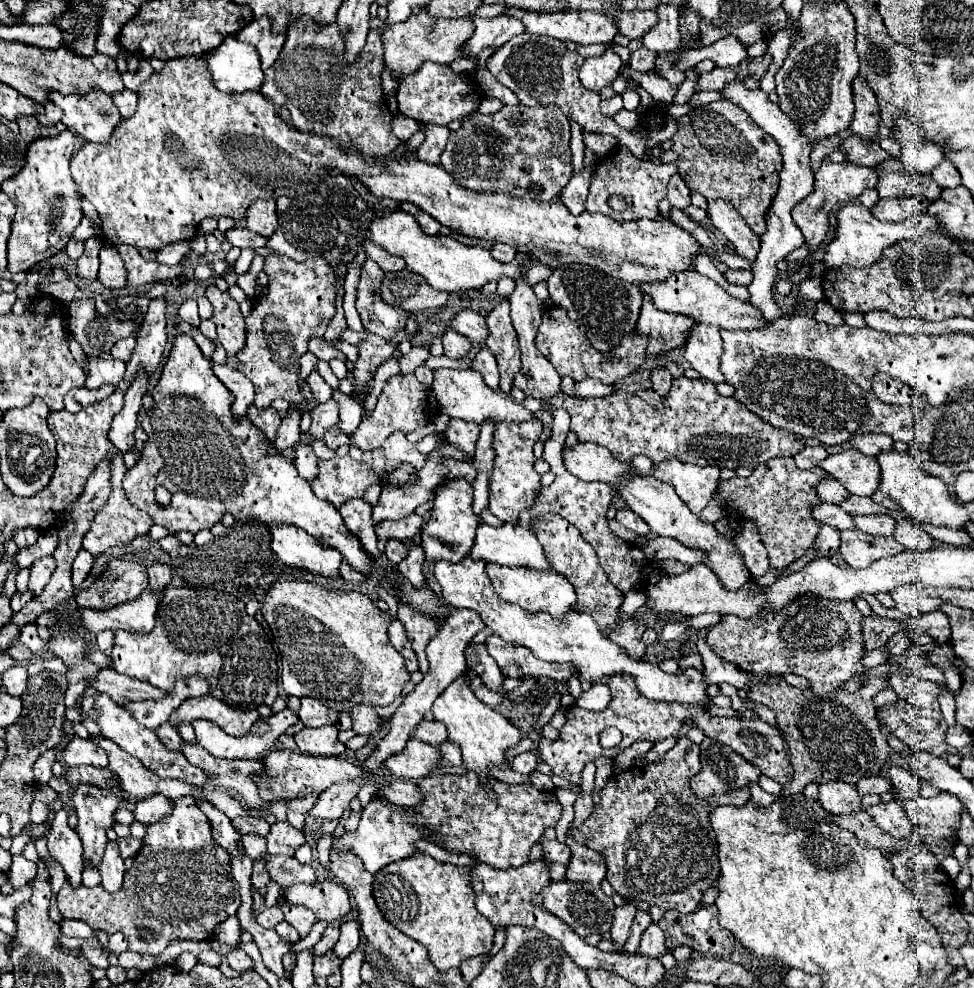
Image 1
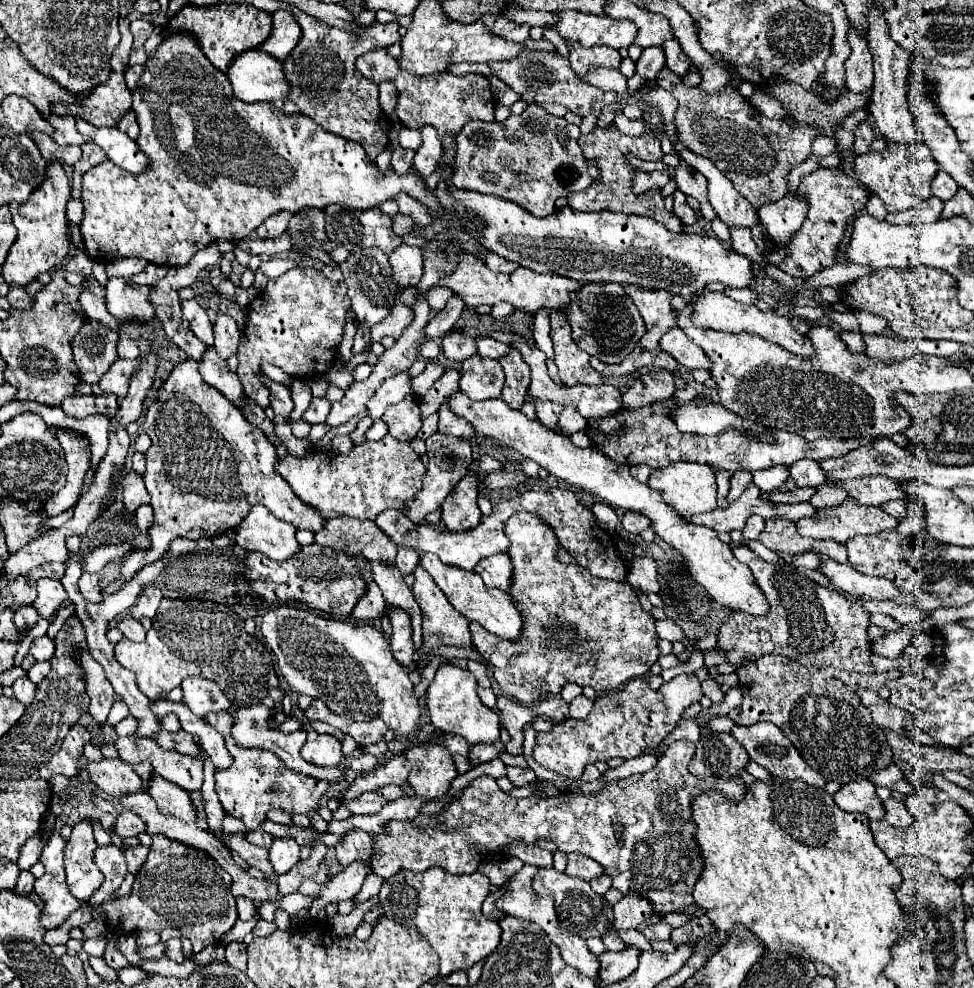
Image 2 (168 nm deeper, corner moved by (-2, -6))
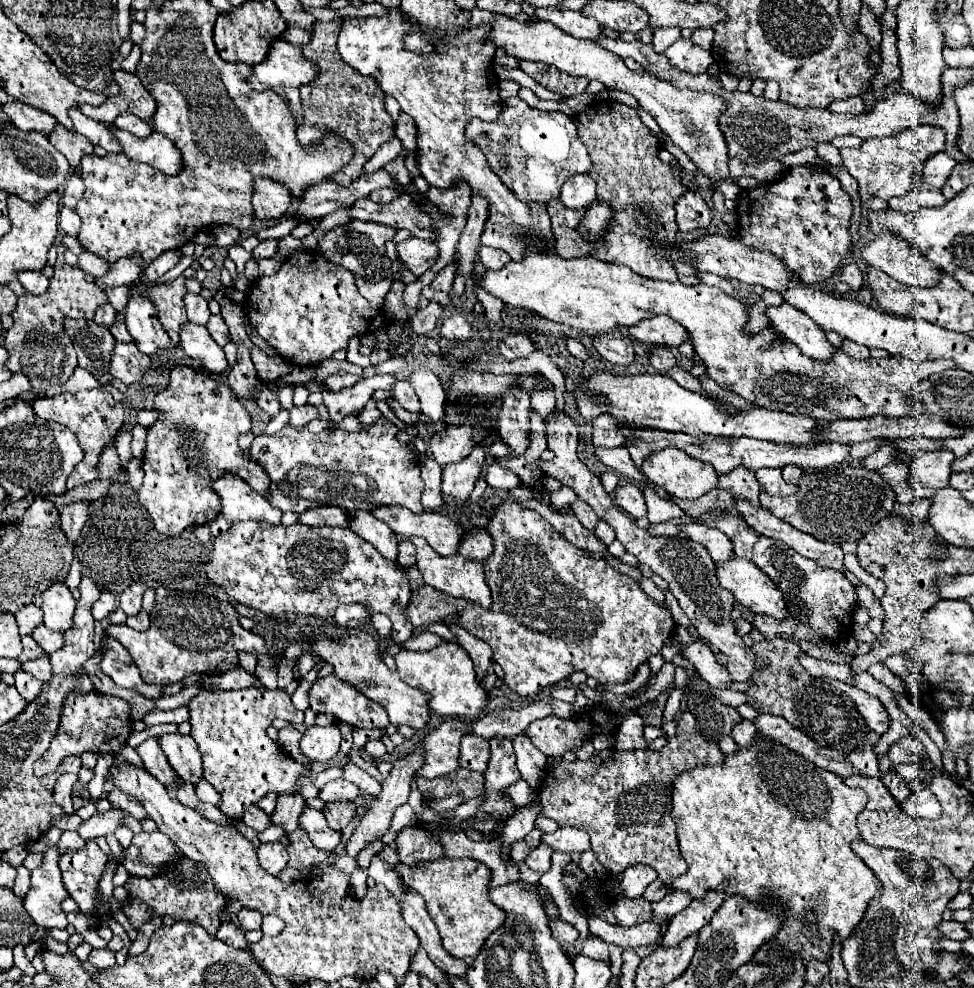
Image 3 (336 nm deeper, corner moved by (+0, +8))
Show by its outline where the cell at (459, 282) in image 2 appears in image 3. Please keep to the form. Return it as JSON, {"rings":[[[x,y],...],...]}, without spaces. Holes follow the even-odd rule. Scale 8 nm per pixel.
{"rings":[[[528,254],[522,262],[510,262],[502,270],[486,270],[486,274],[480,278],[480,286],[486,288],[490,294],[498,296],[504,304],[526,308],[536,312],[542,318],[548,318],[552,322],[560,322],[564,326],[570,326],[580,332],[594,332],[604,334],[616,326],[632,326],[640,320],[666,314],[674,318],[678,324],[682,324],[690,338],[696,354],[704,360],[710,378],[736,392],[744,400],[768,408],[768,410],[782,410],[782,412],[804,412],[808,416],[814,416],[820,420],[820,424],[836,422],[836,420],[852,420],[852,418],[870,418],[874,414],[886,416],[886,418],[904,418],[904,416],[920,416],[922,410],[918,410],[920,402],[914,400],[914,386],[928,378],[934,372],[942,372],[948,368],[956,368],[950,360],[928,360],[928,362],[912,362],[904,360],[904,356],[888,356],[888,358],[868,358],[868,360],[854,360],[840,348],[836,350],[834,358],[830,362],[818,362],[808,356],[804,356],[796,344],[788,340],[788,344],[774,344],[772,346],[772,328],[766,328],[766,332],[760,332],[758,336],[750,338],[742,332],[744,324],[748,322],[748,312],[742,302],[736,298],[724,294],[716,286],[684,286],[680,282],[660,282],[650,280],[644,276],[638,276],[628,266],[598,262],[598,260],[564,260],[556,254],[544,256],[544,254]]]}

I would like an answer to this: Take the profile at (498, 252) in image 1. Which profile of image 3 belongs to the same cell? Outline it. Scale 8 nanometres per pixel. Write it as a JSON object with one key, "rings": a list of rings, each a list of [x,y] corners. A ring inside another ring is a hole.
{"rings":[[[486,246],[480,248],[480,260],[488,270],[500,270],[510,262],[508,256],[504,256],[504,252],[494,250],[494,248],[486,248]]]}

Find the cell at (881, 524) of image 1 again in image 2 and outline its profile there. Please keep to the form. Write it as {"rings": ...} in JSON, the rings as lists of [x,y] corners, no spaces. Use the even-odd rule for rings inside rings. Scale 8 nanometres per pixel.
{"rings":[[[844,500],[836,508],[820,508],[814,518],[798,520],[798,530],[802,536],[810,536],[810,538],[818,538],[818,540],[832,538],[842,544],[858,534],[864,534],[864,536],[878,534],[882,530],[894,530],[896,526],[898,526],[898,520],[892,518],[890,514],[886,514],[884,510],[880,510],[878,506],[858,506],[854,500]]]}

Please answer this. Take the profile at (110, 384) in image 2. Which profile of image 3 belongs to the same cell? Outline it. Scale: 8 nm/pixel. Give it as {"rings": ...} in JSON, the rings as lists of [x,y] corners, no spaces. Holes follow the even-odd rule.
{"rings":[[[116,342],[116,348],[112,352],[112,364],[110,374],[124,384],[138,382],[144,372],[150,366],[150,358],[144,356],[134,342]]]}

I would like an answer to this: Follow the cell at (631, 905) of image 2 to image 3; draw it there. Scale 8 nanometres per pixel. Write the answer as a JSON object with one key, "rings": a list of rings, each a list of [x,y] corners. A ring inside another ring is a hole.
{"rings":[[[634,864],[628,866],[622,874],[620,886],[624,888],[628,898],[638,898],[646,890],[646,886],[656,878],[658,874],[648,866],[648,864]]]}

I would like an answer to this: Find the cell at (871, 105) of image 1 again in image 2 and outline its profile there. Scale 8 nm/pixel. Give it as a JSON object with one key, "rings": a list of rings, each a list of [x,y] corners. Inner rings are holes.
{"rings":[[[850,28],[850,46],[852,54],[846,60],[846,86],[854,94],[872,92],[872,54],[866,40],[858,38],[858,32]]]}

